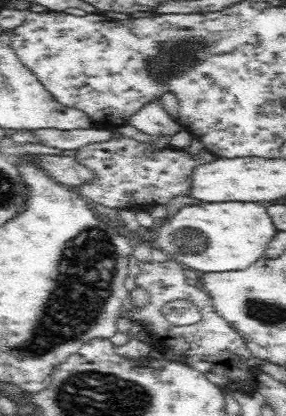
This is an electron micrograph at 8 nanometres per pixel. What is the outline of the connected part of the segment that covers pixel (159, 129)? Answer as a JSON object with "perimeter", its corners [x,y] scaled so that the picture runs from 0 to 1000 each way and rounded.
{"perimeter":[[[552,245],[514,250],[448,293],[476,317],[549,332],[587,332],[640,313],[622,288],[598,286]]]}

